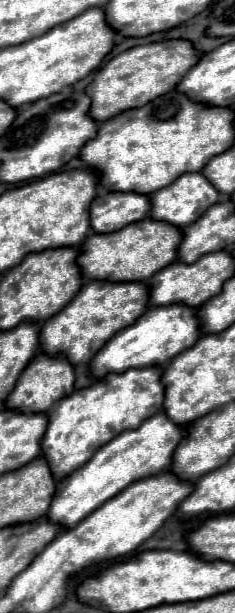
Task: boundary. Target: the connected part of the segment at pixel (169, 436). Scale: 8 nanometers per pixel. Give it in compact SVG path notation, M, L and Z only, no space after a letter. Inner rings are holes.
M158 412L150 416L150 420L144 420L138 428L118 434L114 440L110 440L110 444L98 448L98 452L84 466L58 480L58 492L54 494L48 512L50 520L66 520L66 528L74 528L82 518L100 508L106 500L120 494L128 484L168 470L174 448L178 448L178 444L186 438L186 432L188 426L174 424L166 412Z

